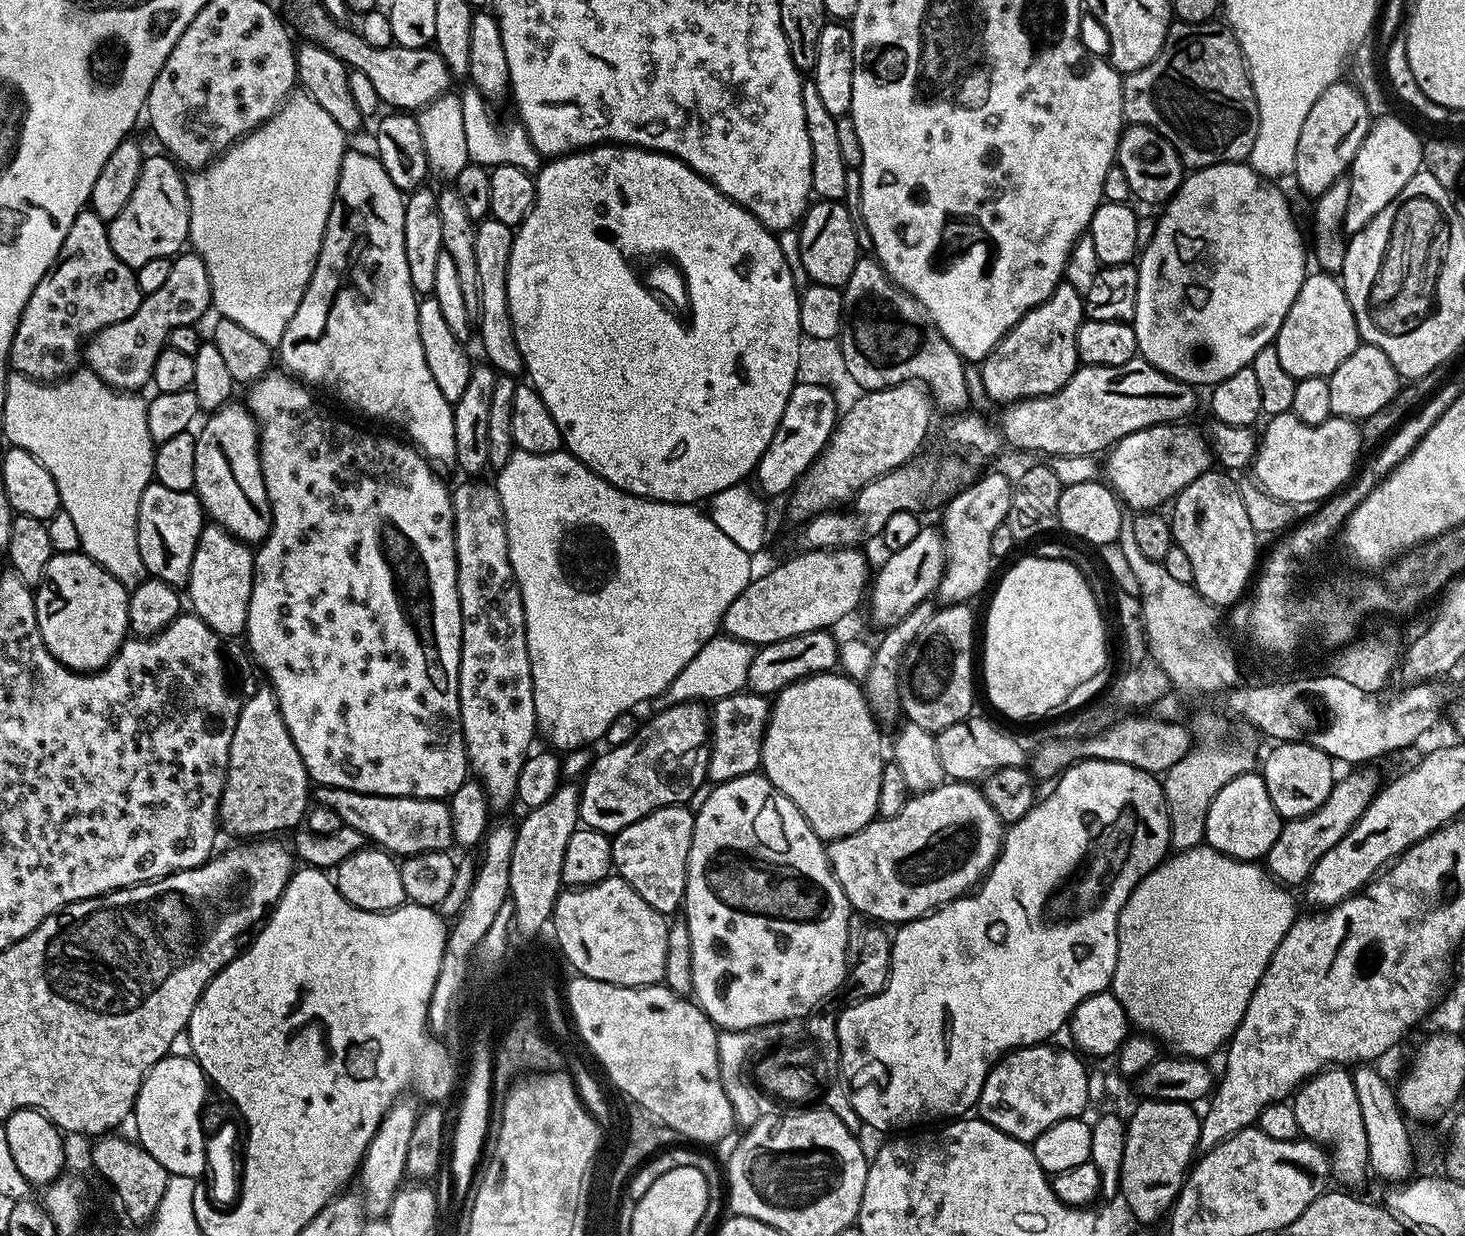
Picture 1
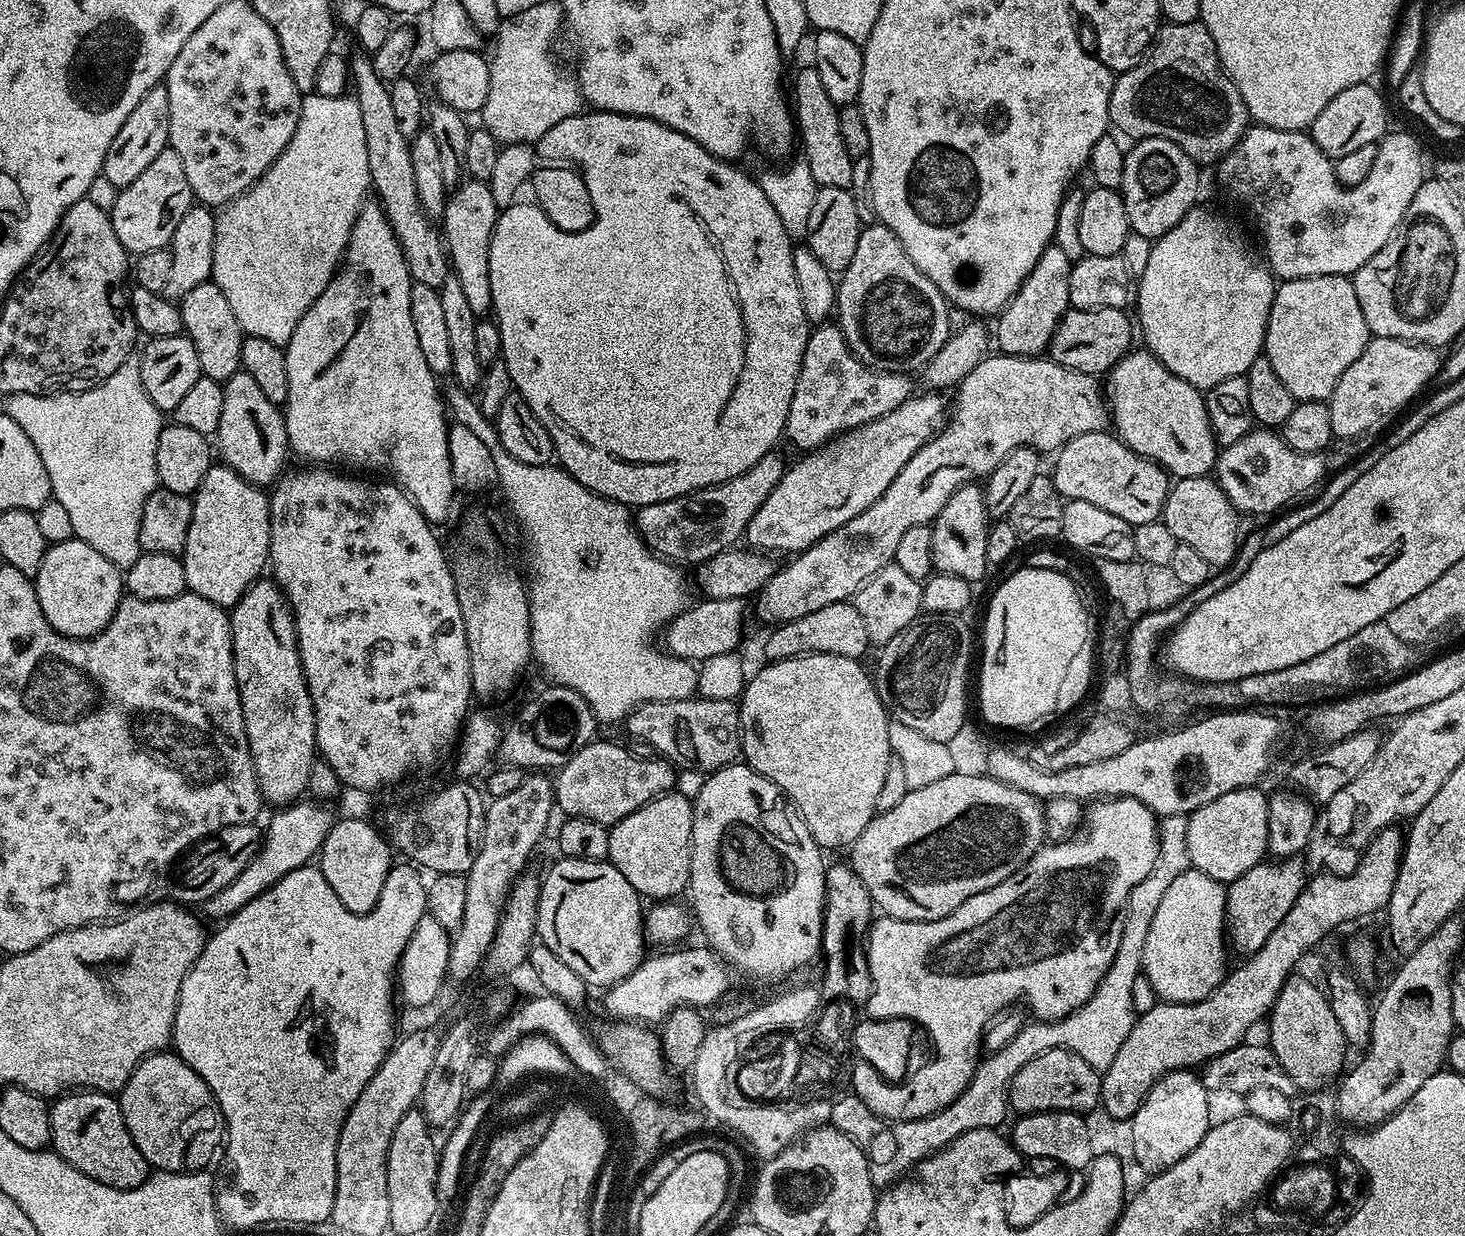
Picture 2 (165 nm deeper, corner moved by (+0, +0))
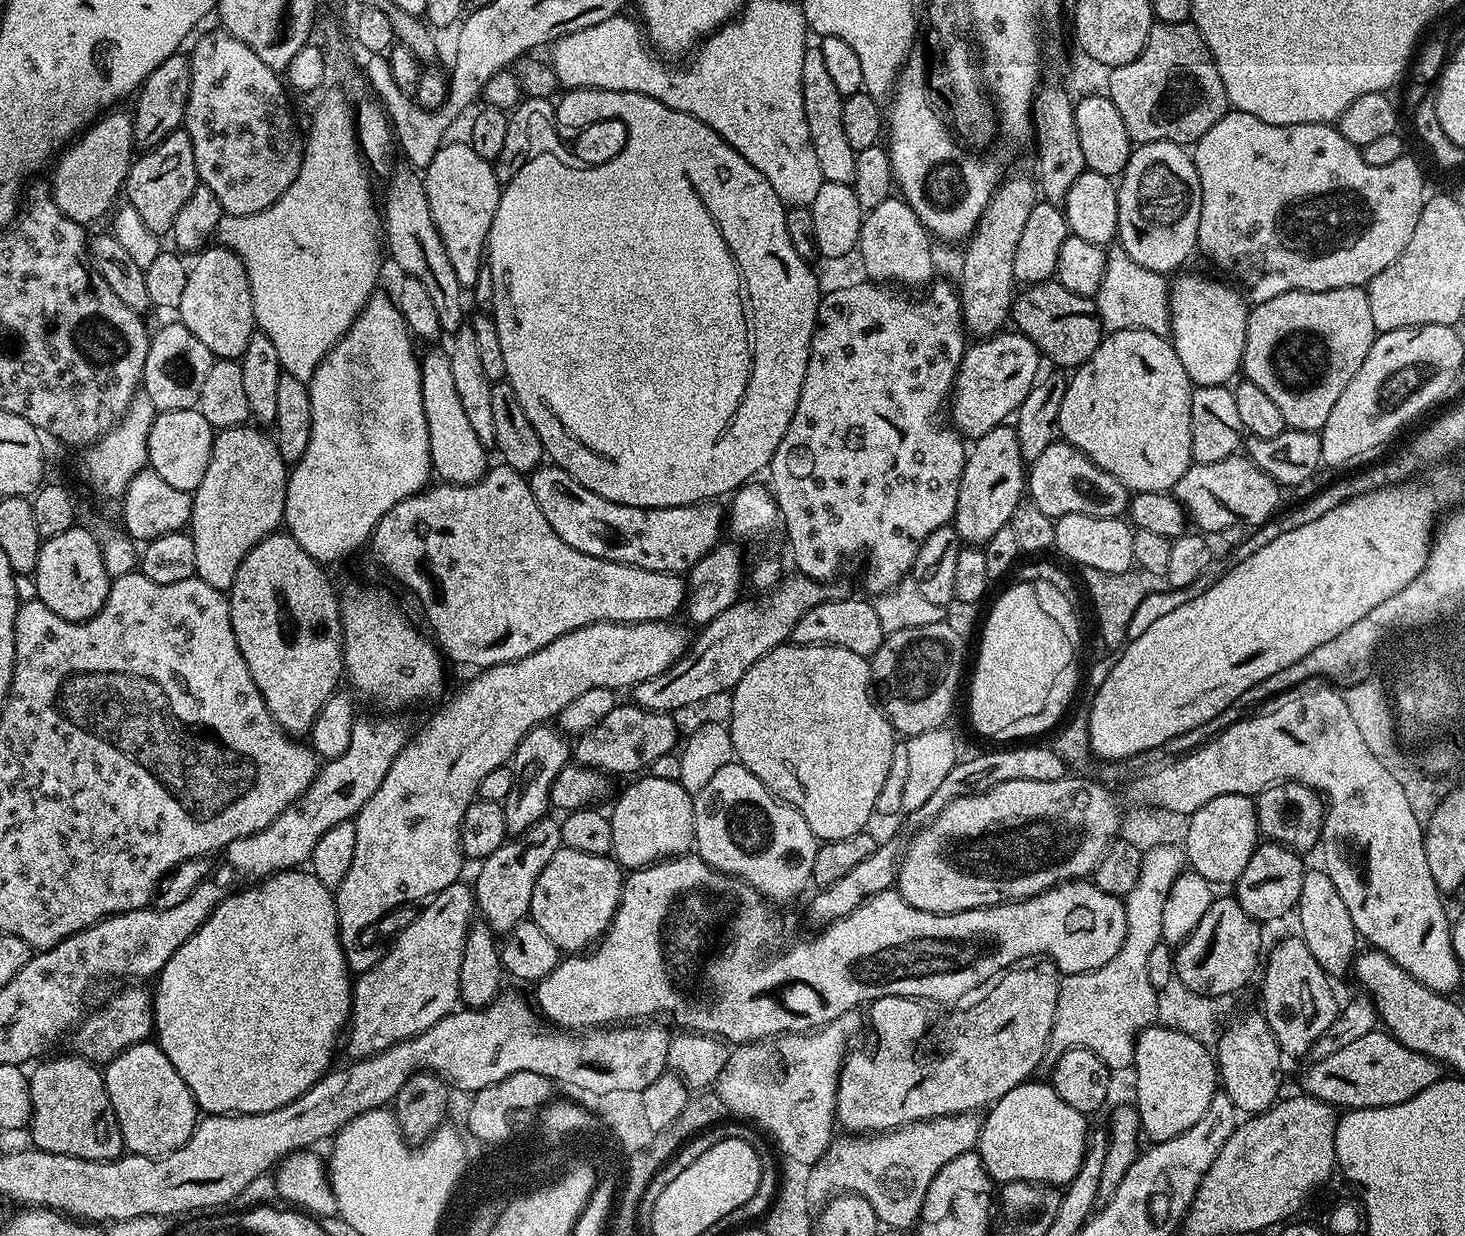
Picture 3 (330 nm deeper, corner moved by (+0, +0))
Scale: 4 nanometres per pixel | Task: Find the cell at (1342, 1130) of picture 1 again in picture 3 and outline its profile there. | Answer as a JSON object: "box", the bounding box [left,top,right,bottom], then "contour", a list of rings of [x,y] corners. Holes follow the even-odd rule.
{"box":[1260,934,1338,1057],"contour":[[[1296,934],[1278,941],[1273,946],[1272,953],[1269,956],[1267,953],[1262,976],[1263,972],[1264,981],[1260,984],[1260,1000],[1264,1003],[1262,1014],[1278,1042],[1281,1053],[1285,1057],[1303,1057],[1310,1050],[1310,1046],[1314,1046],[1314,1042],[1322,1034],[1322,1030],[1326,1030],[1326,1026],[1330,1026],[1336,1017],[1338,1003],[1336,1004],[1336,996],[1332,993],[1333,981],[1324,973],[1322,966],[1318,966],[1318,962],[1314,962],[1314,954],[1310,954],[1306,942]]]}

